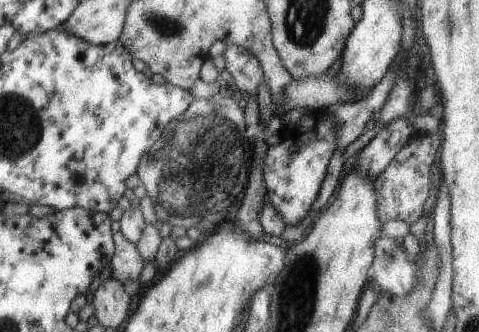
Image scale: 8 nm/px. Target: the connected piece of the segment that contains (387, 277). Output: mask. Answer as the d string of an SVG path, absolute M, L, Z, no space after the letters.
M378 238L373 242L374 256L369 264L368 277L381 292L401 298L413 292L418 277L412 259L400 244L394 241L393 238Z

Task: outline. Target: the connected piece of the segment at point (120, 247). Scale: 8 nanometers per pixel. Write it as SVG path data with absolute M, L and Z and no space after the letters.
M120 231L113 232L112 240L114 244L114 254L110 262L112 278L121 283L138 281L143 262L137 254L136 243L129 242Z

